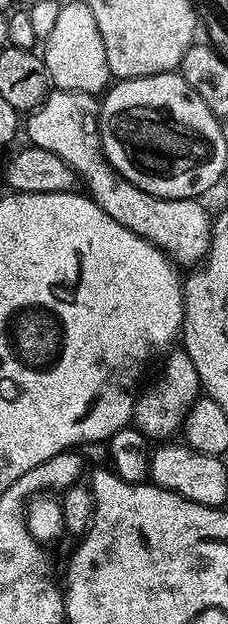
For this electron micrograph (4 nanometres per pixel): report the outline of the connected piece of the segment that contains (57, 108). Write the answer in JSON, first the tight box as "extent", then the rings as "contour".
{"extent":[26,90,212,264],"contour":[[[49,90],[44,102],[31,112],[26,119],[27,142],[33,147],[46,149],[46,153],[54,153],[54,157],[60,157],[72,170],[77,180],[84,182],[83,190],[88,198],[93,199],[102,209],[102,213],[110,213],[118,225],[126,225],[138,237],[150,241],[155,247],[165,253],[170,253],[173,260],[181,259],[184,263],[195,264],[208,252],[208,238],[212,235],[212,219],[204,212],[204,207],[199,198],[195,199],[163,199],[157,195],[151,195],[145,191],[139,191],[130,181],[123,179],[118,172],[111,167],[104,156],[100,146],[100,120],[98,118],[98,99],[90,93],[78,93],[77,91]]]}

